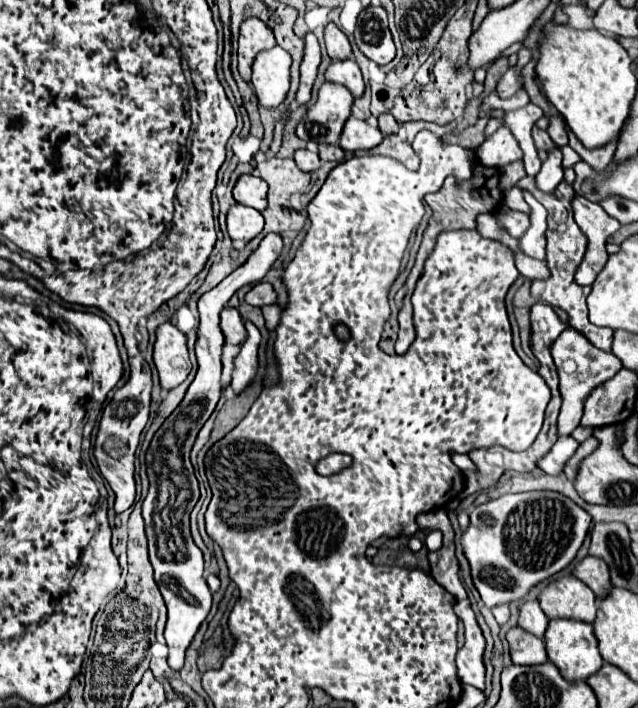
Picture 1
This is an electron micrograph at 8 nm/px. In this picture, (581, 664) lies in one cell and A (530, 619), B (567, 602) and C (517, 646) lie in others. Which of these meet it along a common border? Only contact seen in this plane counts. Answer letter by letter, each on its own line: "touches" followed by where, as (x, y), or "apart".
A: touches (546, 629)
B: touches (571, 619)
C: touches (546, 649)

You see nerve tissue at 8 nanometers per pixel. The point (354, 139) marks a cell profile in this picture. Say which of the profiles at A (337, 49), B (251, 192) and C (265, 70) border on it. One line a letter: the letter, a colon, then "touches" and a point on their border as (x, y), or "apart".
A: apart
B: apart
C: apart

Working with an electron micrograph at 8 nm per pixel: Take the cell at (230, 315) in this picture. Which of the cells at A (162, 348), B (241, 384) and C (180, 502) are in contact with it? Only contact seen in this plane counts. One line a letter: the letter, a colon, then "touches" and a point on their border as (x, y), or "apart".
A: apart
B: touches (244, 332)
C: touches (219, 325)

